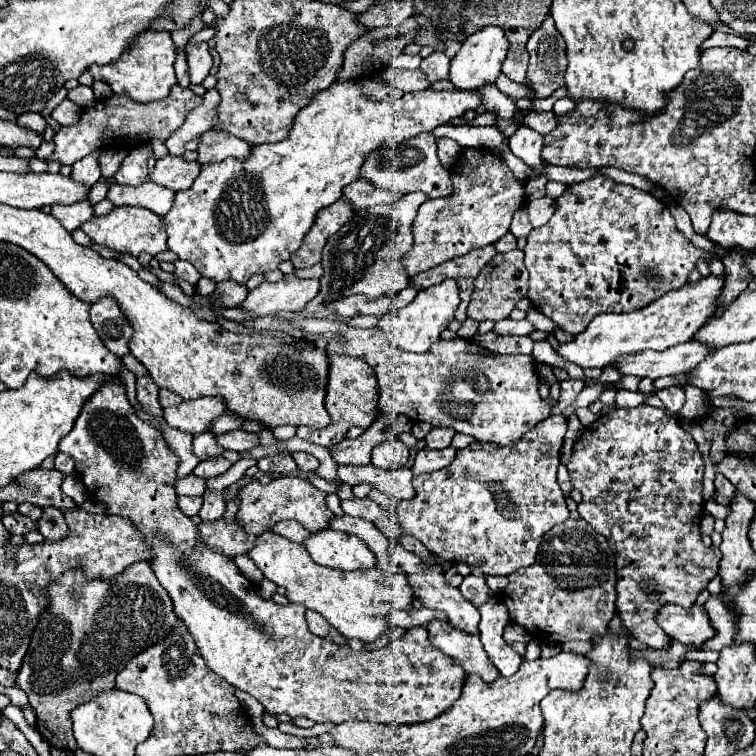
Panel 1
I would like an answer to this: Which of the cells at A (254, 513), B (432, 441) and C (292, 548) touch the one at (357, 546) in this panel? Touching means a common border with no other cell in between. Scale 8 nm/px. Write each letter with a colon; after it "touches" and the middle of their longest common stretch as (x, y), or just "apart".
A: touches (319, 531)
B: apart
C: touches (331, 567)

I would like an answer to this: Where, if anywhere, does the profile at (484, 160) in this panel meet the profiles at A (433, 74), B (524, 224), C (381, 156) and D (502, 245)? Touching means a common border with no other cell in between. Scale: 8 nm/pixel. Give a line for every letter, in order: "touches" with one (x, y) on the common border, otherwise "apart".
A: apart
B: touches (513, 216)
C: touches (447, 194)
D: touches (500, 238)

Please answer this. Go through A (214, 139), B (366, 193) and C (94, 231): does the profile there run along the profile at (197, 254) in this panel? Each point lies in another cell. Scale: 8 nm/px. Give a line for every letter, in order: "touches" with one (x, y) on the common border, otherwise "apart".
A: touches (229, 157)
B: touches (347, 185)
C: touches (164, 232)

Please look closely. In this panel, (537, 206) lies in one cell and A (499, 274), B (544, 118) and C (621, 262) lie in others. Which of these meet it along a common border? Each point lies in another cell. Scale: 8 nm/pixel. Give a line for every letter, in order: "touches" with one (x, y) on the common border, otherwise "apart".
A: apart
B: apart
C: touches (549, 218)

